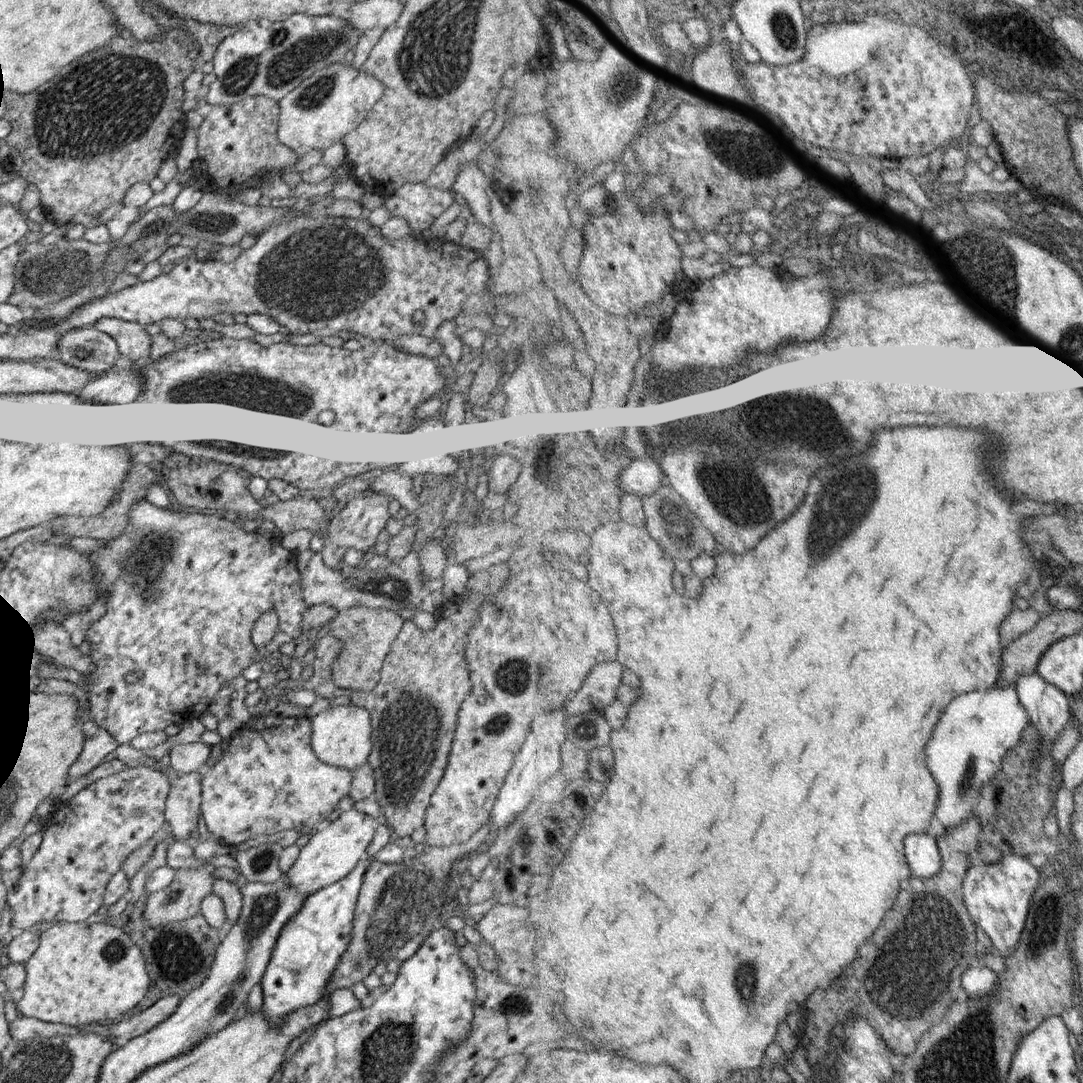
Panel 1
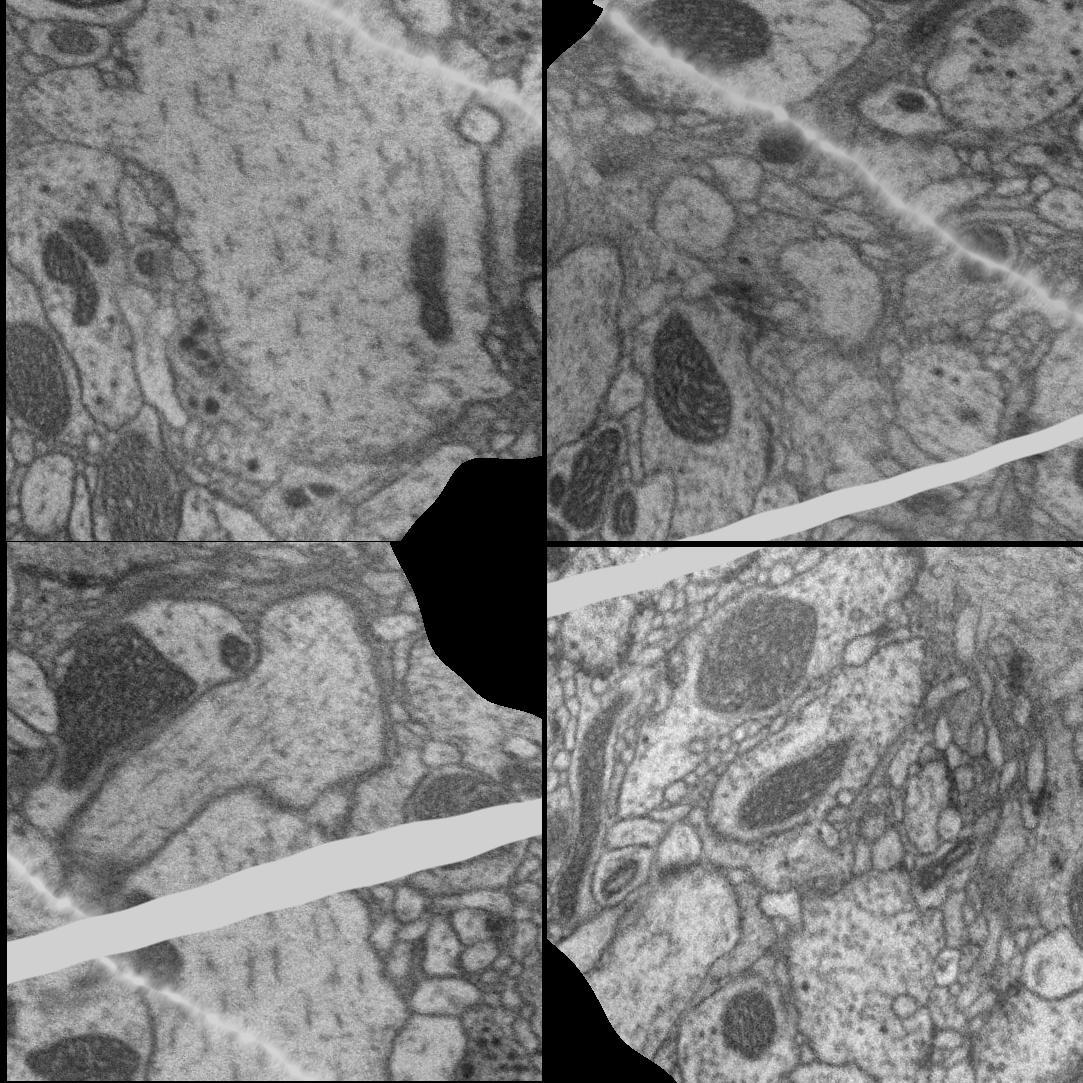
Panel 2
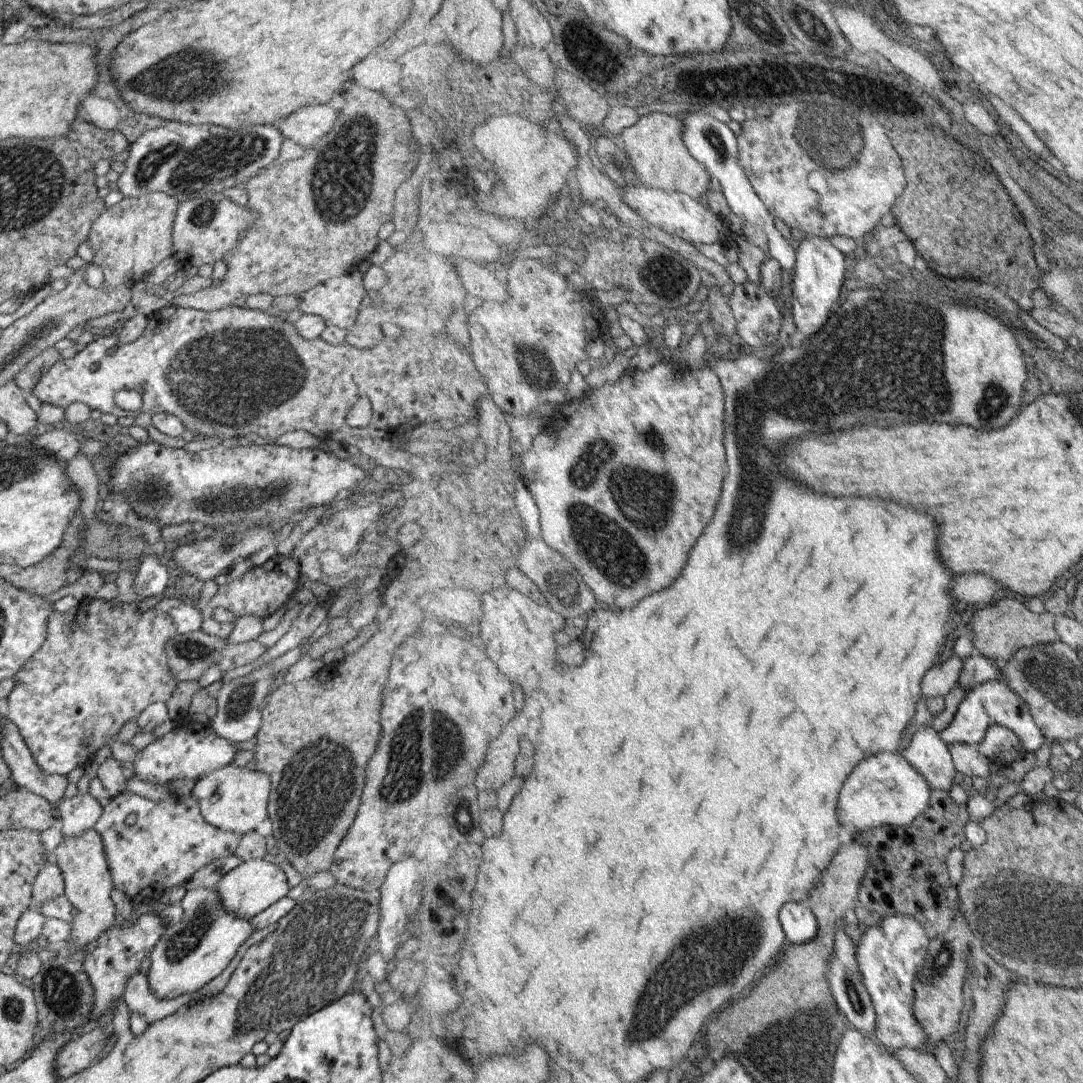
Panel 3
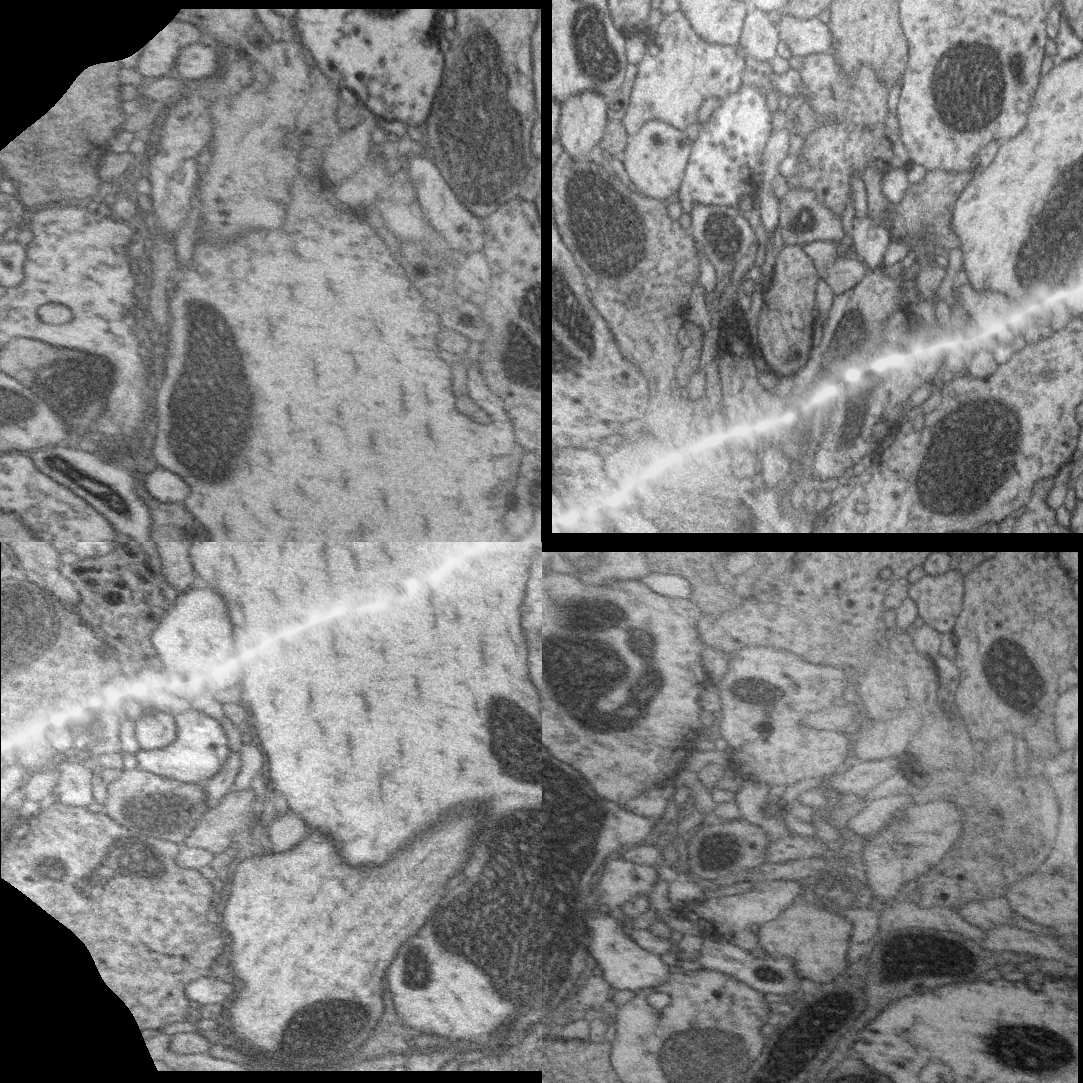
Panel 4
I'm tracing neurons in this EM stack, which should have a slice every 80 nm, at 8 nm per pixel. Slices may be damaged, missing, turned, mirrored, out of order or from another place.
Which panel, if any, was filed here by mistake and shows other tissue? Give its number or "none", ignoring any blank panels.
none

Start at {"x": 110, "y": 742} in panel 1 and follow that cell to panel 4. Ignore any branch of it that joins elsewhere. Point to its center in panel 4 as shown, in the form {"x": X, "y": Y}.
{"x": 975, "y": 23}

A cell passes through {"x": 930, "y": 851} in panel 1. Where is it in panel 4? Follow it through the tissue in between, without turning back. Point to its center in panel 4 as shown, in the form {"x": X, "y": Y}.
{"x": 160, "y": 487}

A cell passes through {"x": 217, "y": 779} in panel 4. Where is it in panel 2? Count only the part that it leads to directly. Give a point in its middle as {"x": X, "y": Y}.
{"x": 411, "y": 903}

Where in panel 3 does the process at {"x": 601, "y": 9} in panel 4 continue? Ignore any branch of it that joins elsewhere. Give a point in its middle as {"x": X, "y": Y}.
{"x": 196, "y": 951}

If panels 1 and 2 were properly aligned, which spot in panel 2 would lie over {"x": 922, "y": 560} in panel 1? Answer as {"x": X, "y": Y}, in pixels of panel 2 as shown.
{"x": 273, "y": 985}

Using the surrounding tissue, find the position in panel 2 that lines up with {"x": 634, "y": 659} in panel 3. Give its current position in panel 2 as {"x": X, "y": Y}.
{"x": 168, "y": 42}

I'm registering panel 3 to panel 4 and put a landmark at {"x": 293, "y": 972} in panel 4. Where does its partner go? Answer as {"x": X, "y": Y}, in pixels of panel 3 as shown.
{"x": 1078, "y": 476}

